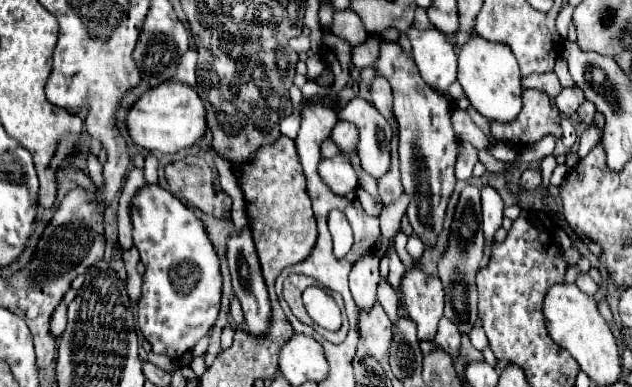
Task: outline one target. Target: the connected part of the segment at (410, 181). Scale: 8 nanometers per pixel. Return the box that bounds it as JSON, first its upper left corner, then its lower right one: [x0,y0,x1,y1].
[359,41,457,245]

